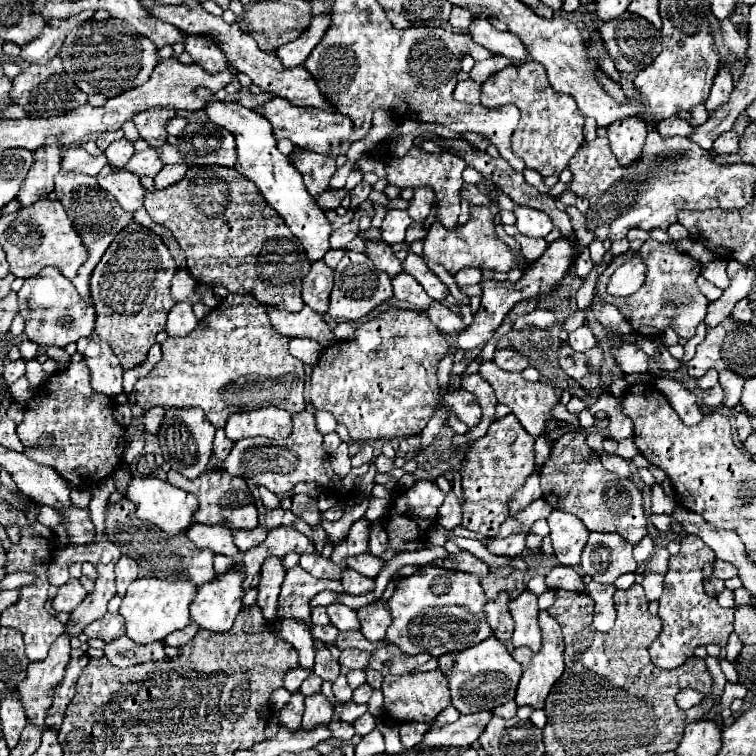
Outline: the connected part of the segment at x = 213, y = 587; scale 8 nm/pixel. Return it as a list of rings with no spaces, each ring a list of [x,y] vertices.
[[[236,562],[228,572],[218,574],[216,580],[200,586],[198,596],[190,604],[192,620],[204,630],[228,632],[242,608],[244,578],[244,564]]]

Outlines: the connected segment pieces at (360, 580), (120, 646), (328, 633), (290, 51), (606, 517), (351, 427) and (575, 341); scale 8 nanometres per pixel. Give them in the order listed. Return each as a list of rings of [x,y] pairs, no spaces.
[[[346,568],[342,572],[342,586],[344,586],[346,594],[364,596],[364,594],[368,594],[368,592],[374,590],[374,580],[366,578],[366,576],[358,574],[358,572],[354,572],[352,568]]]
[[[120,636],[118,640],[108,642],[104,648],[104,654],[112,664],[118,664],[118,666],[134,666],[148,660],[168,658],[164,654],[162,642],[150,642],[142,646],[138,642],[132,642],[128,636]]]
[[[328,624],[328,626],[314,626],[314,628],[312,628],[312,636],[314,636],[316,640],[326,642],[326,644],[334,644],[338,632],[340,632],[340,630],[338,630],[338,628],[332,628],[330,624]]]
[[[320,14],[314,18],[314,24],[310,24],[310,28],[306,30],[306,36],[300,36],[298,40],[284,44],[276,50],[276,58],[280,60],[280,64],[284,68],[294,68],[294,66],[302,66],[304,60],[310,56],[310,52],[314,50],[314,46],[320,42],[322,34],[326,32],[330,20]]]
[[[562,436],[560,440],[556,440],[554,454],[566,454],[562,456],[564,472],[546,472],[544,468],[540,480],[544,500],[552,508],[578,516],[588,530],[616,532],[630,544],[638,544],[646,536],[648,522],[642,508],[642,494],[632,480],[618,478],[618,474],[602,468],[598,454],[572,436]]]
[[[390,308],[376,318],[358,324],[354,340],[334,342],[322,350],[322,356],[312,370],[310,402],[316,410],[332,412],[334,418],[348,428],[352,440],[402,438],[420,434],[438,404],[436,366],[446,356],[448,348],[448,340],[438,332],[438,328],[434,328],[426,312]]]
[[[580,326],[580,328],[576,328],[574,332],[570,332],[568,344],[570,344],[574,350],[578,350],[578,352],[586,352],[586,350],[590,350],[592,346],[596,346],[596,338],[594,338],[594,334],[592,334],[592,330],[590,330],[588,326]]]

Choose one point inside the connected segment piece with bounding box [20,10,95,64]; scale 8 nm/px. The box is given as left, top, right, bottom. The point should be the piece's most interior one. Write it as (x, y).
(38, 51)

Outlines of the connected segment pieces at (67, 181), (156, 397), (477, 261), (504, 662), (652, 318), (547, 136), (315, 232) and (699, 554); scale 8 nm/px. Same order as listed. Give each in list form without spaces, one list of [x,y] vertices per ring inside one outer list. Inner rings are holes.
[[[70,172],[70,174],[58,174],[56,176],[56,196],[58,200],[62,202],[66,214],[70,216],[72,224],[74,224],[74,230],[78,232],[78,236],[82,238],[82,242],[86,244],[88,248],[88,258],[86,262],[80,266],[78,270],[78,276],[72,278],[72,284],[76,286],[78,294],[84,298],[84,300],[90,300],[90,276],[94,272],[94,266],[100,262],[102,254],[106,252],[106,248],[110,246],[110,242],[114,240],[114,236],[118,232],[122,232],[130,222],[132,222],[132,214],[126,212],[118,200],[114,200],[114,196],[110,196],[110,192],[102,190],[96,182],[96,178],[92,176],[86,176],[86,174],[76,174],[76,172]]]
[[[228,294],[216,308],[204,316],[198,326],[184,338],[168,338],[162,344],[162,358],[150,370],[148,376],[140,378],[134,386],[136,402],[146,410],[150,406],[174,406],[174,408],[190,408],[198,406],[204,410],[206,418],[214,426],[224,426],[228,416],[236,412],[252,412],[264,406],[284,408],[286,412],[294,414],[304,410],[304,364],[290,356],[288,352],[288,338],[278,334],[270,320],[266,306],[254,300],[252,296]]]
[[[470,206],[470,218],[466,224],[456,224],[454,228],[442,228],[442,224],[434,222],[428,228],[428,236],[424,240],[424,260],[442,264],[448,274],[458,274],[462,268],[488,268],[494,272],[510,272],[520,268],[526,272],[530,262],[522,252],[514,252],[508,244],[504,244],[494,232],[494,216],[488,206]]]
[[[488,638],[462,652],[440,656],[438,664],[450,680],[452,704],[460,710],[460,714],[492,710],[508,700],[514,700],[516,686],[522,676],[522,666],[514,660],[514,656],[506,650],[506,646],[496,638]]]
[[[646,240],[642,244],[642,248],[636,252],[636,256],[646,264],[646,282],[632,296],[628,296],[628,298],[614,298],[614,296],[610,296],[606,292],[606,284],[610,280],[610,276],[614,274],[614,270],[620,268],[632,256],[634,256],[632,252],[626,252],[626,254],[620,254],[620,256],[616,256],[612,260],[612,264],[606,268],[606,272],[602,276],[598,276],[596,296],[602,302],[606,302],[606,304],[614,304],[628,318],[628,322],[634,328],[634,332],[640,334],[640,336],[658,336],[668,326],[674,324],[674,330],[676,330],[678,336],[692,338],[694,332],[696,332],[696,326],[704,320],[706,308],[708,308],[706,296],[696,286],[696,278],[702,272],[702,268],[700,268],[702,264],[692,260],[686,254],[676,252],[670,244],[662,244],[662,242],[656,242],[656,240]]]
[[[530,60],[520,66],[508,66],[482,84],[482,106],[498,108],[504,104],[514,104],[520,110],[520,122],[512,134],[512,152],[526,162],[526,168],[542,176],[560,174],[584,142],[584,116],[578,112],[574,98],[556,92],[548,84],[542,64]]]
[[[200,86],[194,90],[194,94],[202,100],[206,100],[206,106],[202,110],[210,118],[210,122],[226,128],[228,132],[232,132],[236,136],[236,150],[238,150],[236,168],[238,168],[238,172],[242,176],[246,176],[248,180],[252,180],[258,186],[258,190],[262,192],[262,196],[266,198],[266,202],[284,218],[284,222],[290,226],[292,234],[302,242],[306,256],[312,262],[320,260],[326,254],[326,250],[330,248],[330,244],[328,244],[330,232],[332,232],[330,222],[326,220],[324,210],[306,192],[306,186],[302,184],[302,174],[288,162],[288,158],[284,154],[278,152],[270,122],[262,114],[248,110],[236,102],[216,100],[216,96],[208,88]]]
[[[682,536],[680,538],[682,552],[670,556],[668,572],[664,578],[664,592],[658,600],[658,616],[662,618],[662,632],[652,642],[650,658],[658,668],[676,668],[680,666],[690,654],[694,654],[696,646],[718,644],[726,646],[728,636],[732,632],[734,612],[728,608],[720,608],[714,596],[708,596],[704,590],[704,574],[702,566],[706,562],[716,560],[710,546],[706,546],[698,536]]]

